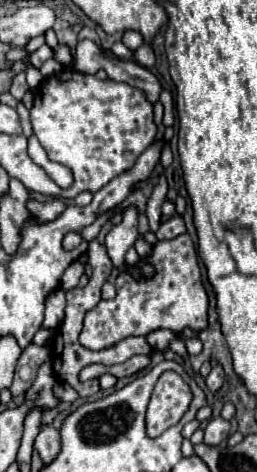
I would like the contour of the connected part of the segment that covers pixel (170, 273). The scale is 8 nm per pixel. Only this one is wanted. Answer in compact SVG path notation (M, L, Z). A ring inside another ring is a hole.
M183 233L169 241L159 241L153 247L153 255L147 257L155 267L153 279L135 281L129 273L121 273L115 281L117 295L111 301L99 301L83 321L83 331L79 343L91 351L101 351L117 345L127 337L147 335L157 329L171 329L179 333L185 327L201 331L207 327L207 293L201 283L201 271L197 263L197 253L189 233Z

